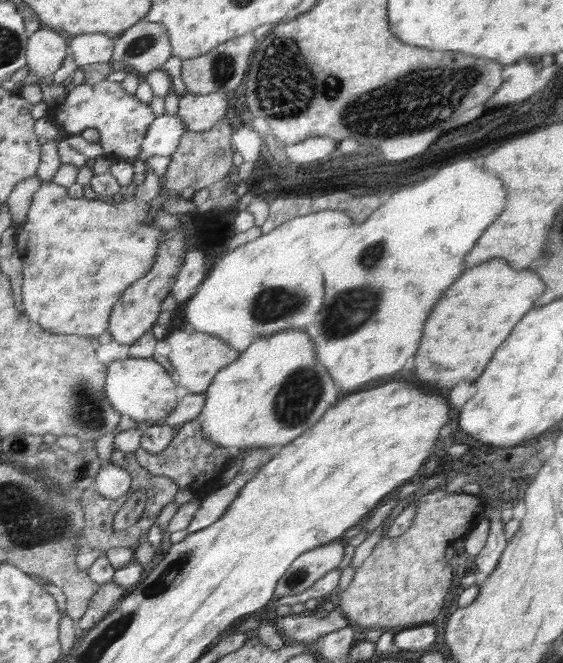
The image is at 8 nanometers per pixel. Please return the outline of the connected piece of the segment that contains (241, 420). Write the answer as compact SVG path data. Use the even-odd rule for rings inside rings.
M286 330L257 339L241 351L238 360L216 374L211 388L206 392L208 402L200 417L205 420L204 430L209 441L233 452L252 447L283 447L310 430L324 412L334 406L340 389L340 385L332 380L327 367L319 363L311 336L302 330Z

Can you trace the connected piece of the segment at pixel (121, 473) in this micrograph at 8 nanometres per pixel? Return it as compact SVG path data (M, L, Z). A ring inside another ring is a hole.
M114 463L102 467L96 481L98 494L109 499L122 498L133 487L133 477L129 470Z

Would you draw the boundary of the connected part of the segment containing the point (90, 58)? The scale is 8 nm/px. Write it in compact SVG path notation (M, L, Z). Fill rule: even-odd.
M96 32L94 34L81 34L70 43L70 50L80 67L99 62L111 62L115 55L117 42L112 34Z

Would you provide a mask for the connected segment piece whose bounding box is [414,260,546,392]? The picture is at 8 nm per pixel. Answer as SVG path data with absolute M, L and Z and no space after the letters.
M504 260L484 262L484 266L466 270L456 286L440 298L440 304L432 310L432 318L428 318L428 326L424 326L424 346L416 354L414 380L426 390L434 386L434 392L450 390L462 380L476 380L496 348L544 292L546 283L536 272L514 270Z

